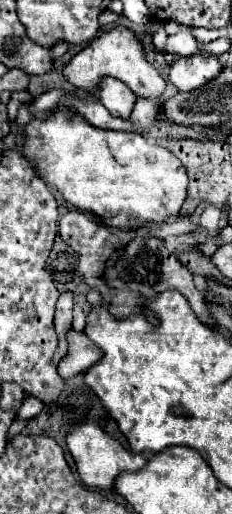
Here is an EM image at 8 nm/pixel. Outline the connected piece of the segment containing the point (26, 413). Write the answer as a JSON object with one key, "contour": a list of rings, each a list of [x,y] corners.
{"contour":[[[25,397],[23,405],[19,409],[17,419],[31,419],[31,417],[39,415],[43,407],[45,407],[45,403],[41,403],[41,399],[37,399],[37,397]]]}

